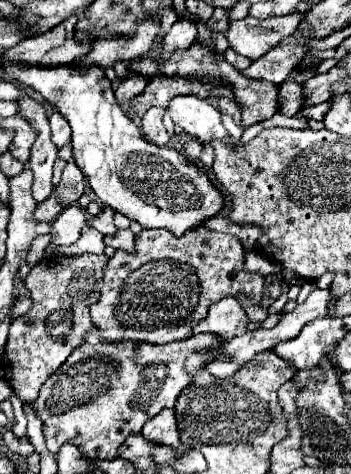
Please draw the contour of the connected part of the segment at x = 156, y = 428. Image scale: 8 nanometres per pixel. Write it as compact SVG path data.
M165 408L163 412L159 412L155 418L151 418L142 428L142 435L155 444L163 444L173 448L173 452L189 452L189 448L185 448L179 440L179 432L177 432L177 422L175 422L175 414L173 410Z

